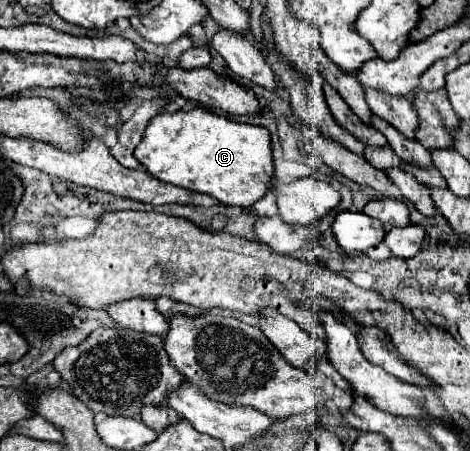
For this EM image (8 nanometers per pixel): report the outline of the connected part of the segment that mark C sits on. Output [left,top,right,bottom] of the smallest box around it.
[134,108,274,208]

